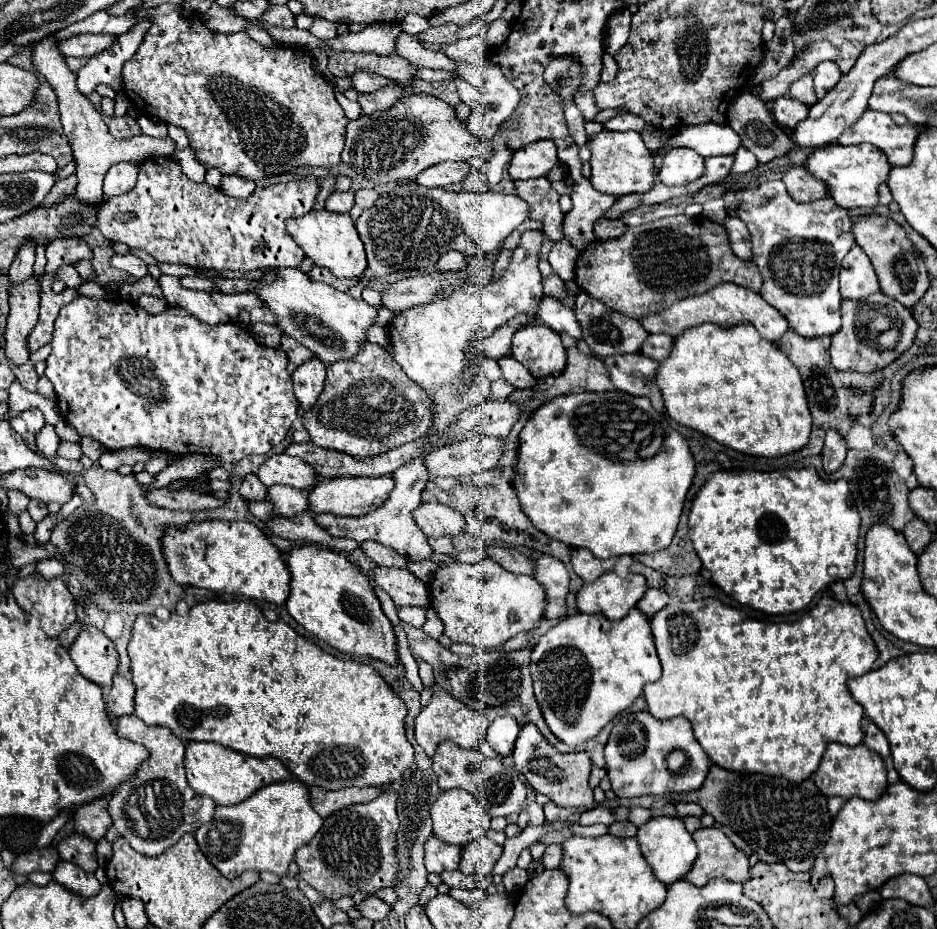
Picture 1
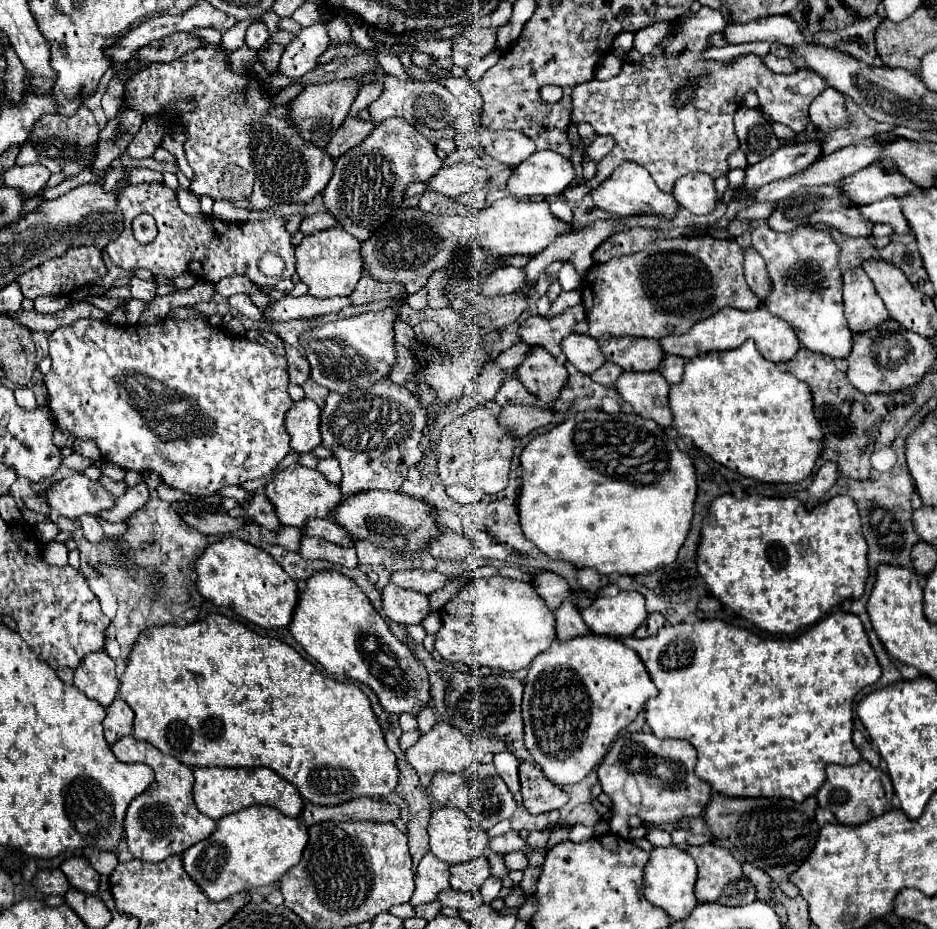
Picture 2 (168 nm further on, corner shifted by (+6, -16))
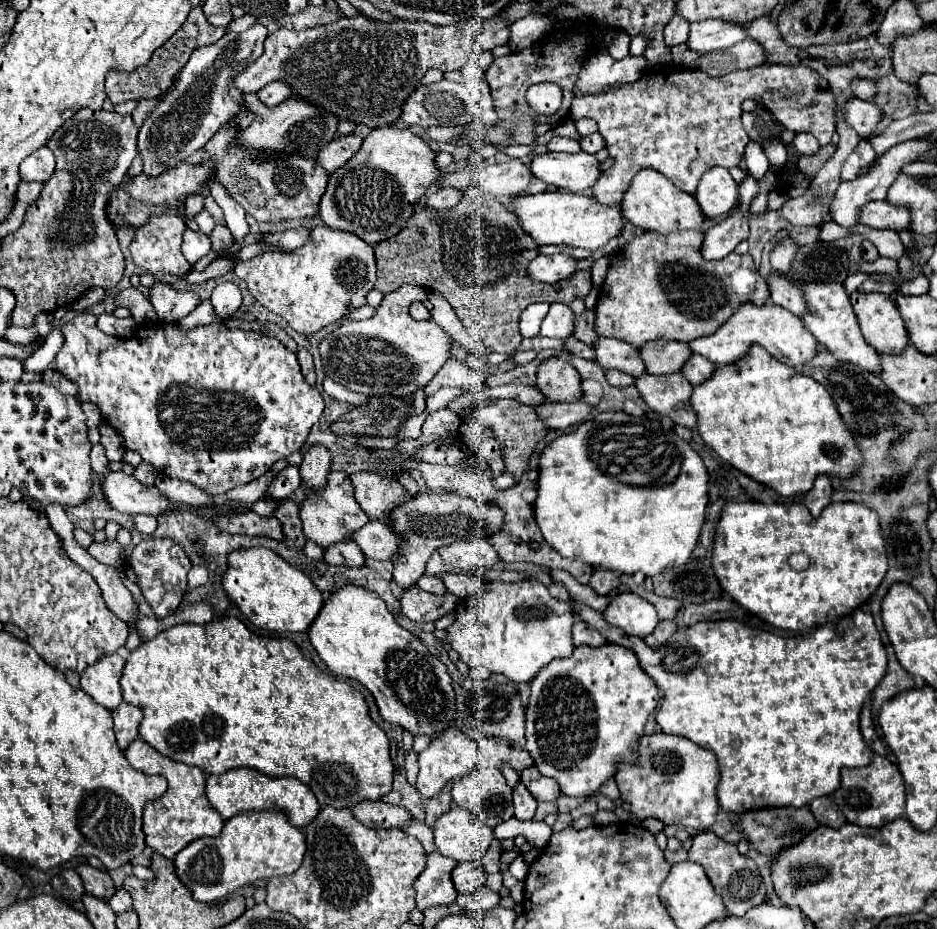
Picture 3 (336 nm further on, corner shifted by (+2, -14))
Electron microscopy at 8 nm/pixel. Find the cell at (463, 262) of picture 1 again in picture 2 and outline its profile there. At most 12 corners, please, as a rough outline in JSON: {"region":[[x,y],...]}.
{"region":[[427,290],[411,294],[407,304],[413,310],[427,306]]}

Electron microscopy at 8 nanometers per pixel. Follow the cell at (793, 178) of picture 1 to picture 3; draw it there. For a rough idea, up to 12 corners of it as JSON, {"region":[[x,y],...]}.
{"region":[[867,202],[859,224],[907,230],[909,212],[889,202]]}

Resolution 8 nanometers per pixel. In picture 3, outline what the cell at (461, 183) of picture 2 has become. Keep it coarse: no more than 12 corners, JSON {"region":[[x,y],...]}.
{"region":[[521,160],[471,172],[493,196],[525,194],[531,170]]}

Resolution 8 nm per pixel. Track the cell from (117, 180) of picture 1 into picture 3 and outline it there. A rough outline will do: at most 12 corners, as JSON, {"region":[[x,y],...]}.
{"region":[[263,24],[191,54],[139,130],[159,176],[245,108],[229,80],[263,54]]}

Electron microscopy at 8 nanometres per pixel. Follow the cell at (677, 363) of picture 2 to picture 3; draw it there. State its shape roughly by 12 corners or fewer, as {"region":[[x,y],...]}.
{"region":[[693,354],[681,374],[695,386],[715,370],[707,358]]}

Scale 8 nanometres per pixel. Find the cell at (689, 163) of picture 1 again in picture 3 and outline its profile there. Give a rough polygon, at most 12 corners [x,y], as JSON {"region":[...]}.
{"region":[[711,168],[693,196],[707,218],[737,206],[729,170]]}

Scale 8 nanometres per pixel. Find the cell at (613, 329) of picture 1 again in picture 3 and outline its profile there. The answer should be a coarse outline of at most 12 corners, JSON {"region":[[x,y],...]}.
{"region":[[651,340],[639,348],[645,372],[679,372],[691,350],[685,342]]}

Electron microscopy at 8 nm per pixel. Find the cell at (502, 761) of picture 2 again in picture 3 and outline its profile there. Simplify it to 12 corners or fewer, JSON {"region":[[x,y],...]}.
{"region":[[523,782],[513,786],[517,820],[531,820],[537,800]]}

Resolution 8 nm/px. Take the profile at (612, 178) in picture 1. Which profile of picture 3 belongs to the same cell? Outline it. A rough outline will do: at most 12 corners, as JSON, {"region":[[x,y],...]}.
{"region":[[643,168],[623,194],[625,220],[659,234],[701,228],[695,198]]}

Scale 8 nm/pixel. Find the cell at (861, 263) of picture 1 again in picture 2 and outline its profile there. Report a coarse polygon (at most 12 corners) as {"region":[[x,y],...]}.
{"region":[[863,268],[847,270],[843,306],[853,334],[889,320]]}

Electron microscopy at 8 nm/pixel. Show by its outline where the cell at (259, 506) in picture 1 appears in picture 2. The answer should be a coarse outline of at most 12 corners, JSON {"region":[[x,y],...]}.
{"region":[[283,526],[277,532],[277,544],[299,552],[301,530]]}

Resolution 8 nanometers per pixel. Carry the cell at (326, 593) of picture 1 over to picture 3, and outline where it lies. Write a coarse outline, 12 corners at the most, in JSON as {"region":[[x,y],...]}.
{"region":[[331,592],[307,634],[383,720],[453,724],[445,664],[377,594]]}

